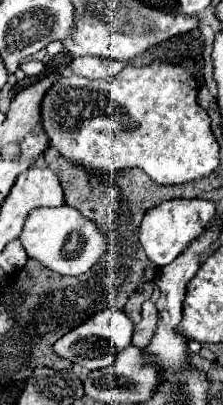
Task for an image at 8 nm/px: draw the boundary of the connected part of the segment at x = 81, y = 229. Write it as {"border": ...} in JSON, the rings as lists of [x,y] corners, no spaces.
{"border":[[[70,205],[34,209],[34,213],[26,219],[20,241],[28,257],[38,259],[42,265],[60,275],[82,275],[108,251],[108,241],[98,227]]]}

